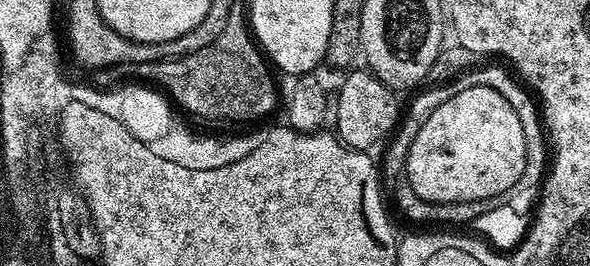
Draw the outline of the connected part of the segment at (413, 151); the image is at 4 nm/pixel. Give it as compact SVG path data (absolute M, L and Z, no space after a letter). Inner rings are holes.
M473 86L448 98L447 101L440 101L435 110L425 119L421 131L417 131L417 139L413 139L413 147L407 149L407 160L405 162L405 181L413 187L413 191L421 199L426 201L484 201L490 197L499 198L509 187L513 187L519 179L526 165L525 136L522 131L520 119L513 107L509 105L495 90L487 86Z

